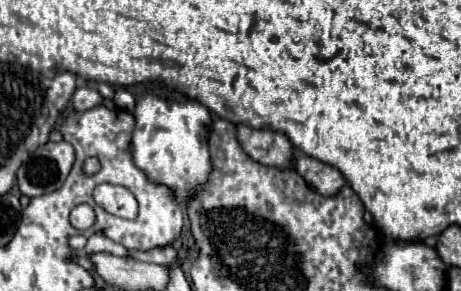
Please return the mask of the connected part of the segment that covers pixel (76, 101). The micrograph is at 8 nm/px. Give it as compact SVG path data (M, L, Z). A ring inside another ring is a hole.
M81 87L81 89L77 89L75 95L73 95L73 107L75 107L77 111L93 109L93 107L99 105L101 101L103 101L103 97L101 97L95 89L91 89L91 87Z

